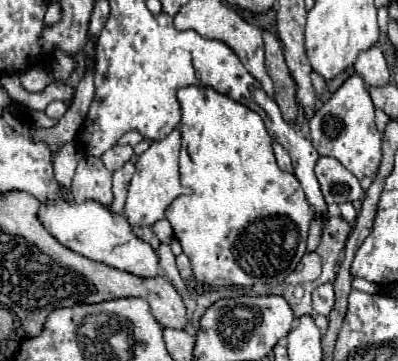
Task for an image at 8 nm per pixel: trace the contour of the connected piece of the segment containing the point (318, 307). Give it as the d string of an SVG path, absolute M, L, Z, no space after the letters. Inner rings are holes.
M323 284L313 292L313 310L315 310L315 314L329 316L331 308L333 308L333 302L335 302L333 284Z

